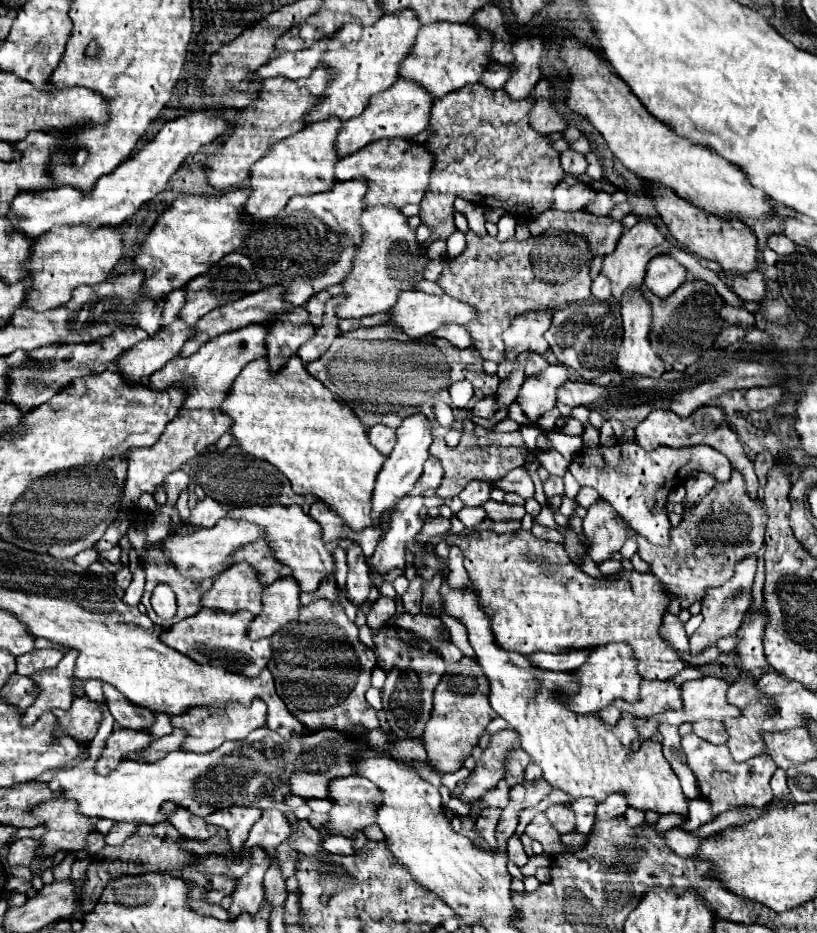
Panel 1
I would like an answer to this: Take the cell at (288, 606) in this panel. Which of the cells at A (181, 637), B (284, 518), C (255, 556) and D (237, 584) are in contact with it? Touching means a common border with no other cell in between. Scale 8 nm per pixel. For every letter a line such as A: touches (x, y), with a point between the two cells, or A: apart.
A: touches (250, 637)
B: touches (295, 580)
C: touches (276, 580)
D: touches (262, 602)

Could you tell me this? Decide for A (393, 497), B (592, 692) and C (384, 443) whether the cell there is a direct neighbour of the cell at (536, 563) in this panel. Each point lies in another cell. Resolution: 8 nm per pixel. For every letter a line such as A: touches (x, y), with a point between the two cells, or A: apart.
A: apart
B: touches (631, 650)
C: apart

